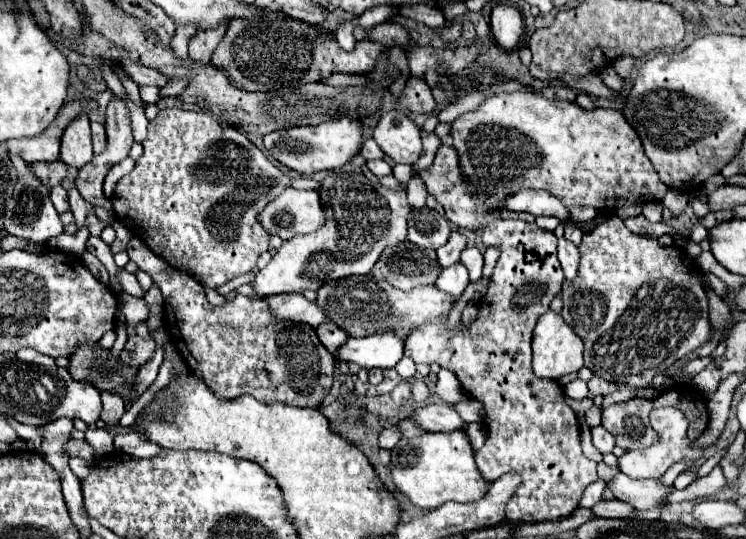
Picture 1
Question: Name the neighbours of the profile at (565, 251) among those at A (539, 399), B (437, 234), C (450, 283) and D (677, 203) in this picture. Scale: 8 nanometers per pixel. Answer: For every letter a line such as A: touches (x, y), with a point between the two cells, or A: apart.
A: touches (559, 260)
B: apart
C: apart
D: apart

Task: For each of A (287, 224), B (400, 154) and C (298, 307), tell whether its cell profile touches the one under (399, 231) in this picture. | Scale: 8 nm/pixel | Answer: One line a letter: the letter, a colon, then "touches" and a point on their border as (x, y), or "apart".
A: touches (316, 229)
B: apart
C: touches (281, 293)

